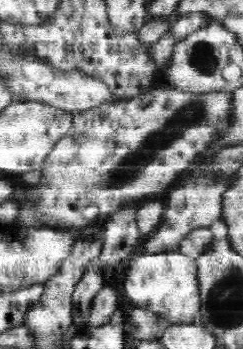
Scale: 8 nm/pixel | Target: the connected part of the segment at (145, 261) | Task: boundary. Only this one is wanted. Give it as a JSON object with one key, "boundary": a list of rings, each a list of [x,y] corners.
{"boundary":[[[163,251],[157,254],[132,254],[129,268],[123,282],[125,296],[140,309],[147,309],[167,319],[172,325],[199,323],[200,284],[196,260],[177,251]]]}

